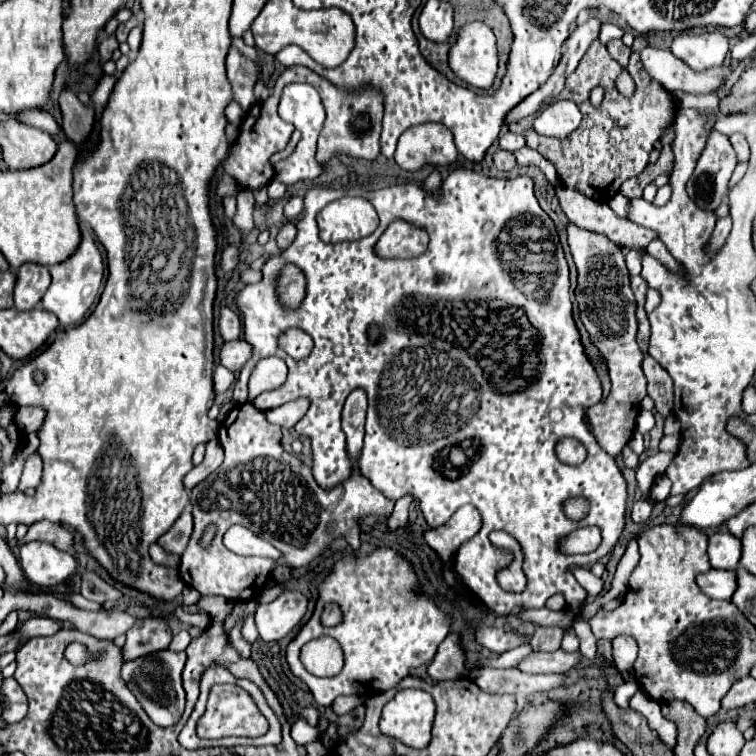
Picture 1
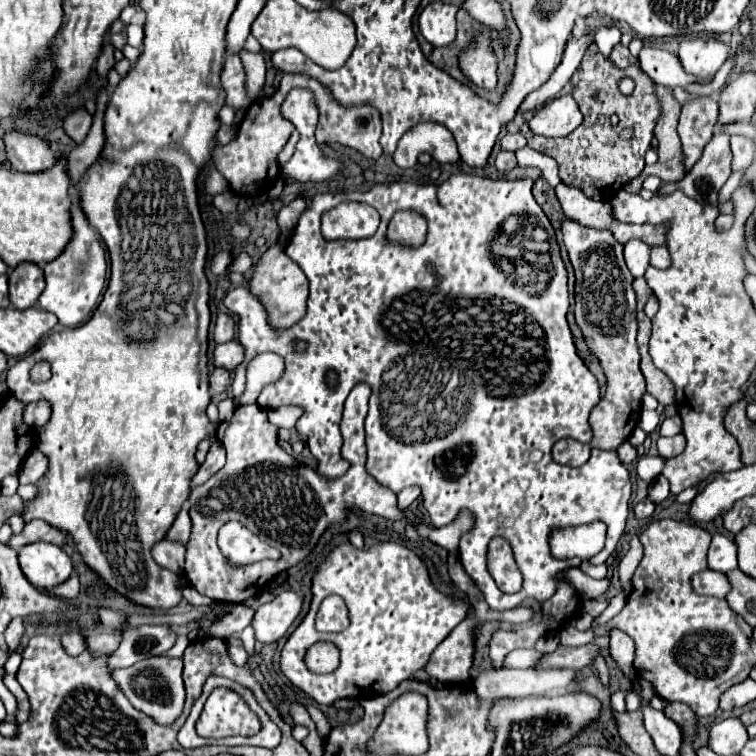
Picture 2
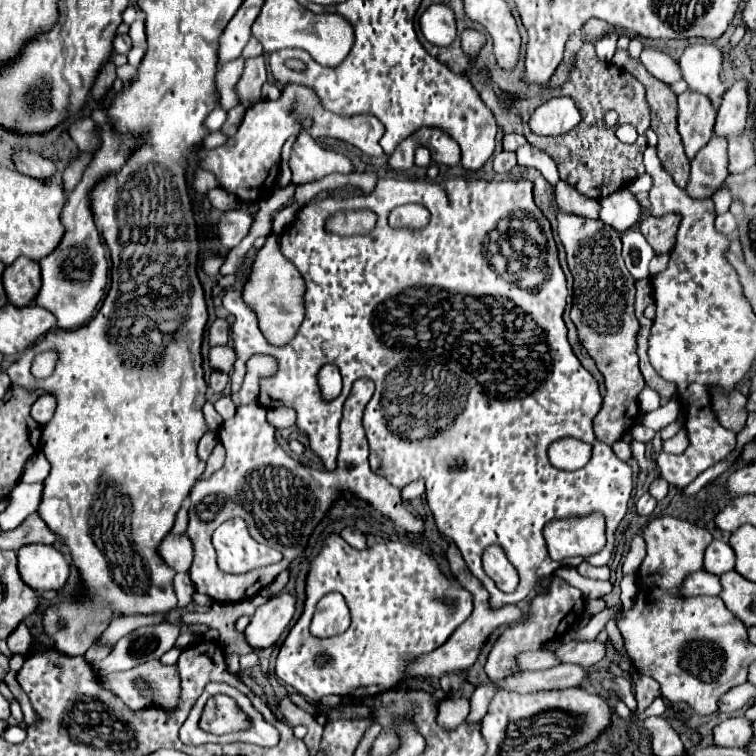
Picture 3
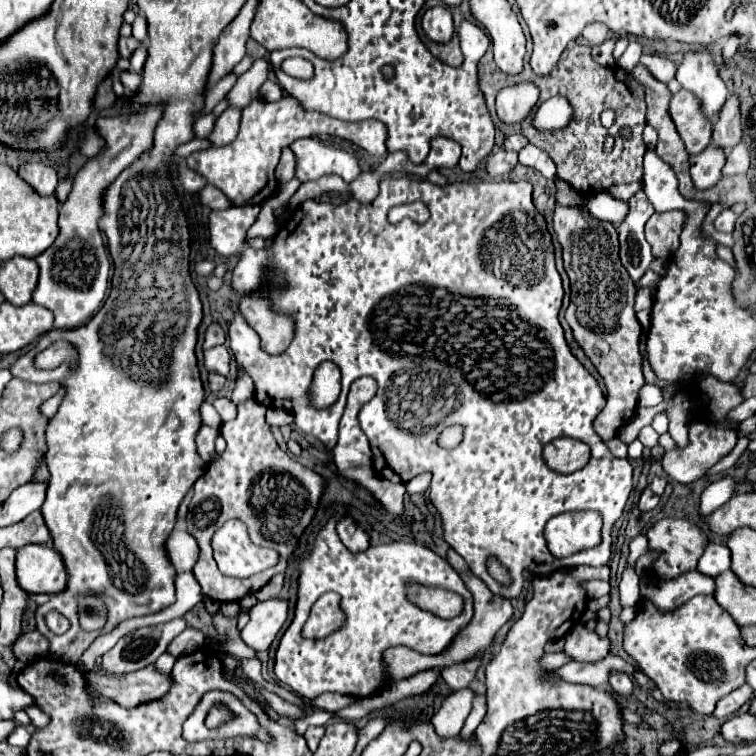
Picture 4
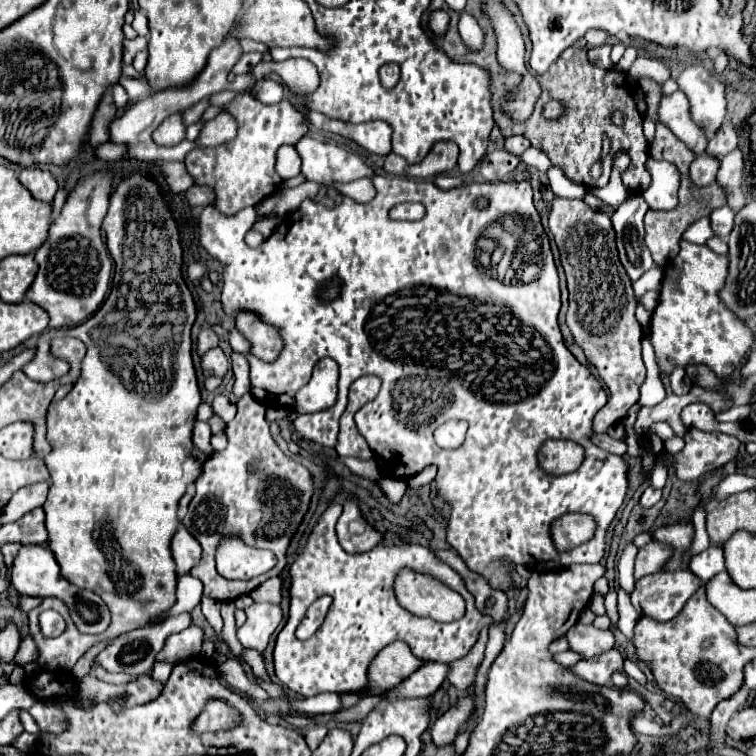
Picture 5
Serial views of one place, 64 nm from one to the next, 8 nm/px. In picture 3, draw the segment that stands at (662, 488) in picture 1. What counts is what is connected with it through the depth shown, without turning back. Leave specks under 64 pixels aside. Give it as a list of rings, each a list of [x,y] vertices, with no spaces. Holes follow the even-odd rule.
[[[658,476],[658,478],[650,484],[650,494],[660,502],[660,500],[668,494],[668,482]]]

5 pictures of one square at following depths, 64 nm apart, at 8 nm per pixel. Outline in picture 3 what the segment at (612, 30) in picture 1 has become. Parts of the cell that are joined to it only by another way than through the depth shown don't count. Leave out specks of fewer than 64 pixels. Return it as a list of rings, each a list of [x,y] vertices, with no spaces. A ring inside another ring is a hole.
[[[610,32],[610,34],[604,34],[602,38],[598,38],[598,40],[594,42],[596,54],[598,54],[600,60],[604,60],[604,62],[610,62],[610,60],[612,60],[612,56],[614,56],[614,52],[616,52],[616,42],[618,42],[618,38],[620,38],[618,32]]]

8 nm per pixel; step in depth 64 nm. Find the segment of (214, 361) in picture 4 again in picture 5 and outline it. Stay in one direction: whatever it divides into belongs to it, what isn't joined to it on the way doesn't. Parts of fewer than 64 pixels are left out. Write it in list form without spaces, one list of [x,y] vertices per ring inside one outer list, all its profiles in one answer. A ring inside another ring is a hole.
[[[212,348],[202,356],[204,376],[226,376],[230,368],[230,360],[222,348]]]

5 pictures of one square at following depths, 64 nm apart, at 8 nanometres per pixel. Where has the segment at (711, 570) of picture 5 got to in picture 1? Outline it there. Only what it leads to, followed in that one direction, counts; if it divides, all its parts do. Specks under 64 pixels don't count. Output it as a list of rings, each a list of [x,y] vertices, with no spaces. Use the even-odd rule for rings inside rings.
[[[716,532],[710,536],[708,556],[712,568],[734,570],[738,566],[736,560],[740,560],[740,554],[742,554],[742,542],[736,536],[728,532]]]

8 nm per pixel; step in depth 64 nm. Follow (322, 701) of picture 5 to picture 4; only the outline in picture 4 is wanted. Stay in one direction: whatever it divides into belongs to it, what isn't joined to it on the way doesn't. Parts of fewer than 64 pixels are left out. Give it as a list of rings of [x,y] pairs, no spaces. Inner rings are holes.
[[[322,694],[316,700],[312,700],[314,706],[320,706],[326,712],[338,712],[338,710],[342,710],[354,702],[356,702],[356,698],[348,698],[342,694]]]

